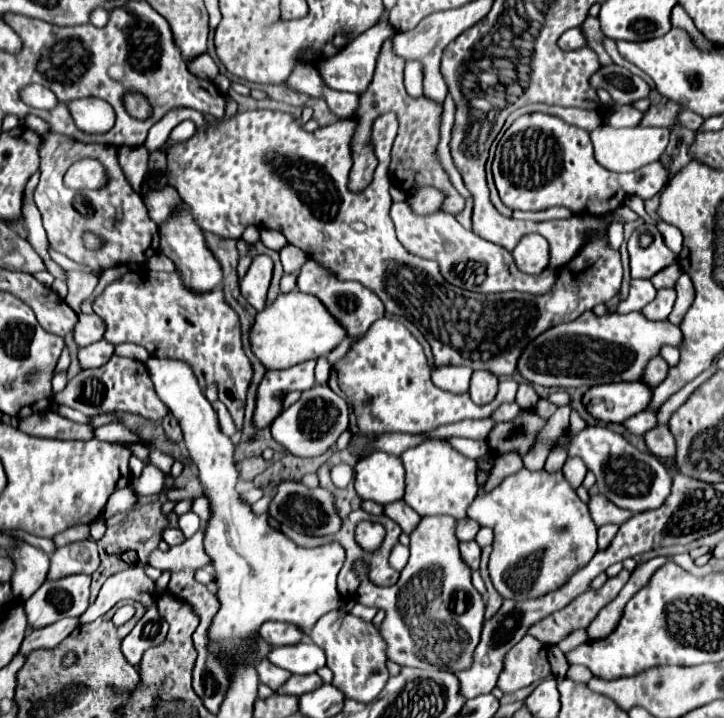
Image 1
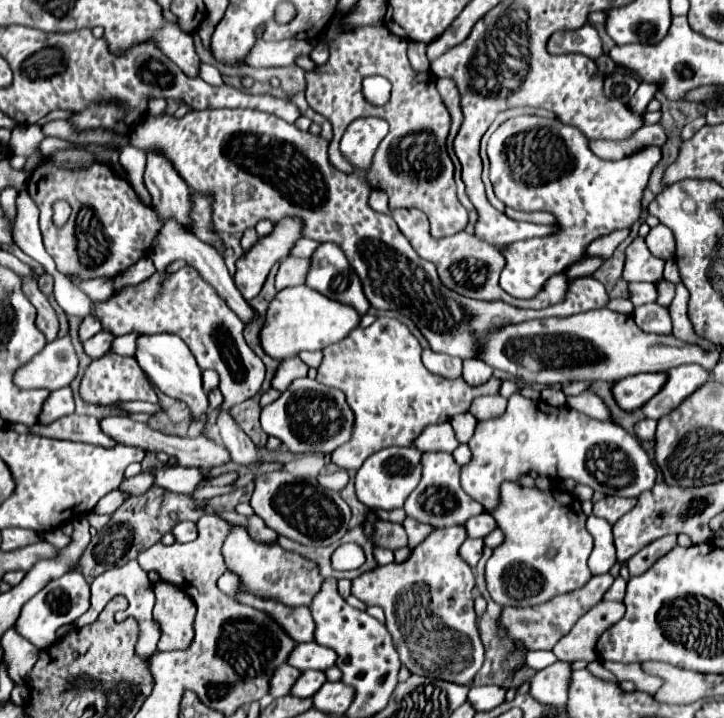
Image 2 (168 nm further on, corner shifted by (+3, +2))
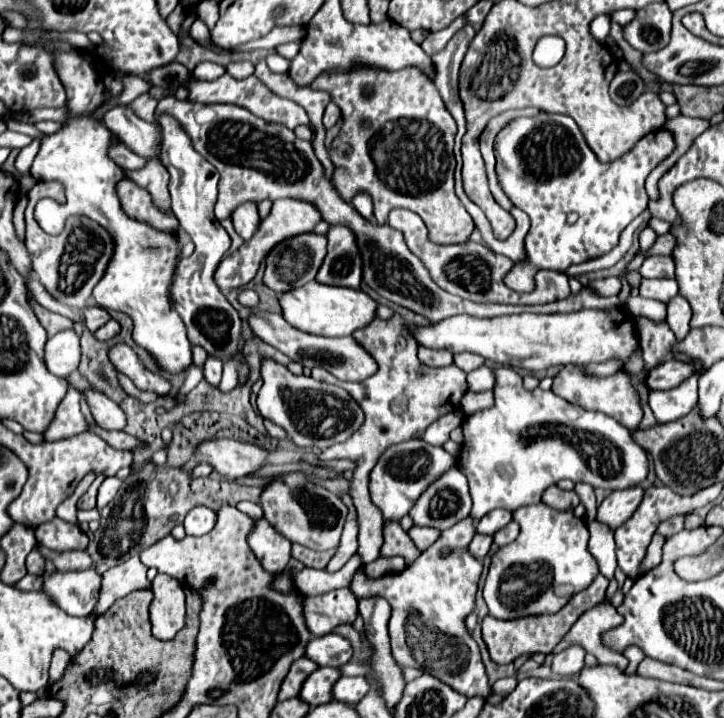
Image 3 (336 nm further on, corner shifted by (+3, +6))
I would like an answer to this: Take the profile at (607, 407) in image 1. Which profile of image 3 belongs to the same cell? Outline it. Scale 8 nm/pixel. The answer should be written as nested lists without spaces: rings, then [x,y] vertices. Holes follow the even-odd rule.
[[[669,359],[669,361],[663,361],[659,365],[655,365],[647,377],[645,377],[645,387],[655,391],[655,389],[673,389],[677,387],[685,377],[689,377],[689,373],[695,373],[695,371],[703,371],[701,365],[697,363],[681,363],[677,359]]]

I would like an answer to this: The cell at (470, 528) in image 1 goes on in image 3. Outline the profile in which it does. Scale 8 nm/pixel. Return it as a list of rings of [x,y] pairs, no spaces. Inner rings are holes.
[[[495,509],[493,513],[487,513],[487,515],[477,523],[477,533],[493,535],[497,529],[505,527],[509,521],[511,521],[511,511]]]

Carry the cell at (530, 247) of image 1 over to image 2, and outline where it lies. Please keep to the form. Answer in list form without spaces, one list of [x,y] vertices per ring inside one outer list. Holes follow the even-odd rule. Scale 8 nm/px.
[[[521,115],[505,121],[491,135],[487,143],[487,155],[491,161],[491,183],[495,187],[497,199],[517,211],[547,211],[555,217],[555,225],[559,229],[551,237],[517,241],[503,251],[507,265],[501,273],[499,285],[503,291],[517,299],[535,297],[551,275],[563,273],[573,263],[581,261],[591,241],[617,229],[629,229],[641,215],[641,197],[647,187],[649,175],[663,157],[661,147],[651,145],[621,161],[603,161],[589,149],[589,141],[579,129],[565,125],[559,119],[543,119],[535,115]]]

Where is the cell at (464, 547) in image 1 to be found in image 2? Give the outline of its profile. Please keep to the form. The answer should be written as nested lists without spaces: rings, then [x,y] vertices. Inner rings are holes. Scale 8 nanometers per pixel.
[[[467,539],[459,547],[459,557],[467,561],[471,567],[477,565],[477,561],[481,559],[481,553],[483,553],[483,539]]]

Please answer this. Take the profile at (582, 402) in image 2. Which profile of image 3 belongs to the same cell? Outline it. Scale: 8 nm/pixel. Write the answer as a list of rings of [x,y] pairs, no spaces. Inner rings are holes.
[[[565,365],[561,369],[561,373],[553,379],[553,393],[573,405],[583,407],[583,409],[593,409],[593,411],[605,413],[605,415],[613,417],[615,421],[621,421],[621,425],[625,425],[631,431],[635,431],[643,419],[639,397],[635,393],[635,389],[631,387],[629,377],[623,371],[617,371],[615,375],[609,375],[603,379],[597,379],[597,377],[587,377],[583,373],[583,369],[577,365]]]

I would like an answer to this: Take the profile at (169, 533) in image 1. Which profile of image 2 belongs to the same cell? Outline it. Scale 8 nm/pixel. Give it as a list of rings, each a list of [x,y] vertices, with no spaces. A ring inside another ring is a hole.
[[[181,521],[179,525],[173,527],[173,535],[177,537],[179,543],[195,541],[197,539],[197,525],[193,521]]]

